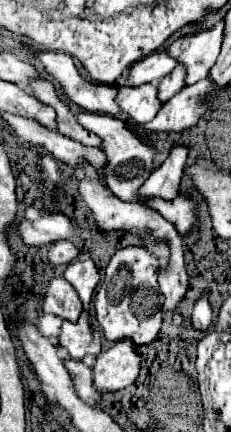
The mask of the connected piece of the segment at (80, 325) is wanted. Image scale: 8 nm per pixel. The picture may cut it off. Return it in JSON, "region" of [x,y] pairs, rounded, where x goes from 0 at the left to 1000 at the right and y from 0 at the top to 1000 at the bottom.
{"region":[[[364,720],[329,748],[277,743],[260,762],[260,803],[294,813],[312,831],[355,831],[364,822],[424,822],[442,803],[442,775],[390,752],[390,729]]]}

